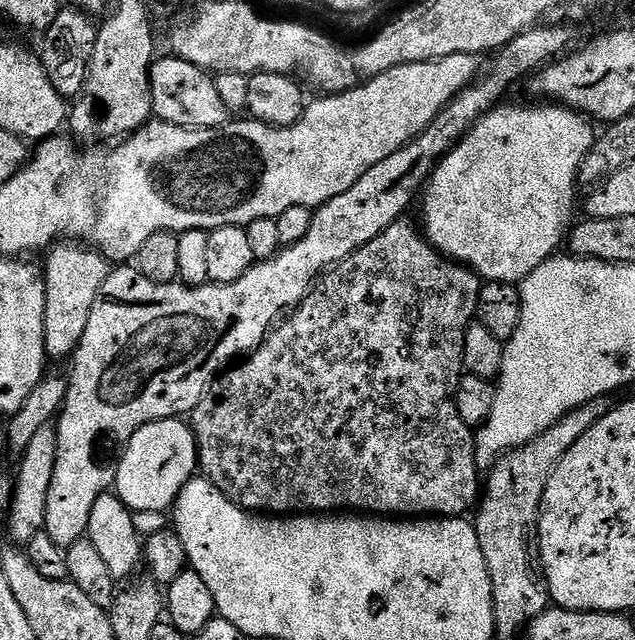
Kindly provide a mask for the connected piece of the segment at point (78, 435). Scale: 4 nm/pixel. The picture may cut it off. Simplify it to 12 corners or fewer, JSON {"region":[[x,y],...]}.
{"region":[[539,24],[308,236],[204,286],[111,269],[72,355],[44,531],[87,537],[149,422],[181,419],[281,310],[407,213],[521,78]]}

